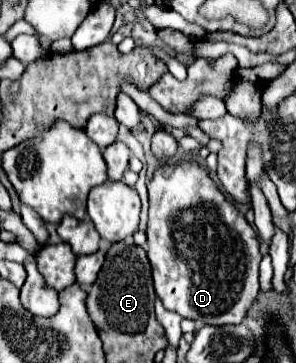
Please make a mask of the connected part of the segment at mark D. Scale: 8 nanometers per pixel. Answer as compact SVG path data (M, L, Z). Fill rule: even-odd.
M197 163L159 167L147 189L147 257L163 307L207 325L241 323L259 291L261 251L255 229Z

